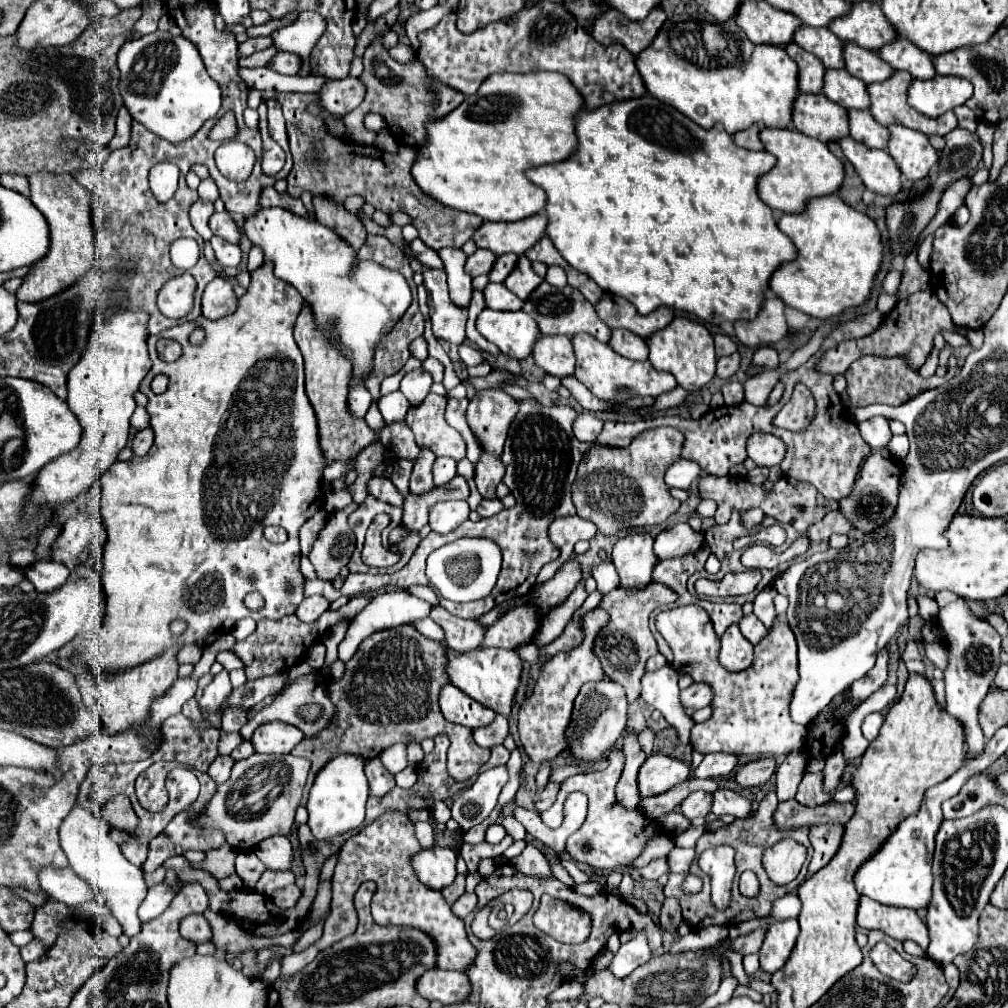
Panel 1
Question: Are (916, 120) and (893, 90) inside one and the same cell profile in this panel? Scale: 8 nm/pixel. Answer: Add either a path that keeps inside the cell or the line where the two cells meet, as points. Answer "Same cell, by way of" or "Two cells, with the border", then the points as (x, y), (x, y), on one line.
Same cell, by way of (897, 113)

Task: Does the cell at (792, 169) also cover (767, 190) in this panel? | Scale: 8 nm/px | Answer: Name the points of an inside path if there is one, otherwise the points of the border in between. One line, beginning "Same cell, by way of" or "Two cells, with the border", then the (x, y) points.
Same cell, by way of (766, 183)

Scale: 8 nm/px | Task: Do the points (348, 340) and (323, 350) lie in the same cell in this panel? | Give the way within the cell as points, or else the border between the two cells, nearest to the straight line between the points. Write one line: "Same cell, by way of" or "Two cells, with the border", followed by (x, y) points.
Two cells, with the border (312, 313), (317, 321), (318, 329), (327, 336), (327, 340), (332, 341), (334, 345), (343, 350), (346, 359), (351, 363), (352, 377)

